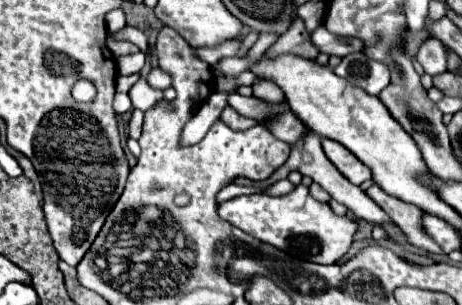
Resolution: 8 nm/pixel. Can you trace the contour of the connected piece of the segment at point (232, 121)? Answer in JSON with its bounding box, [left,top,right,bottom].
[220,106,258,130]

